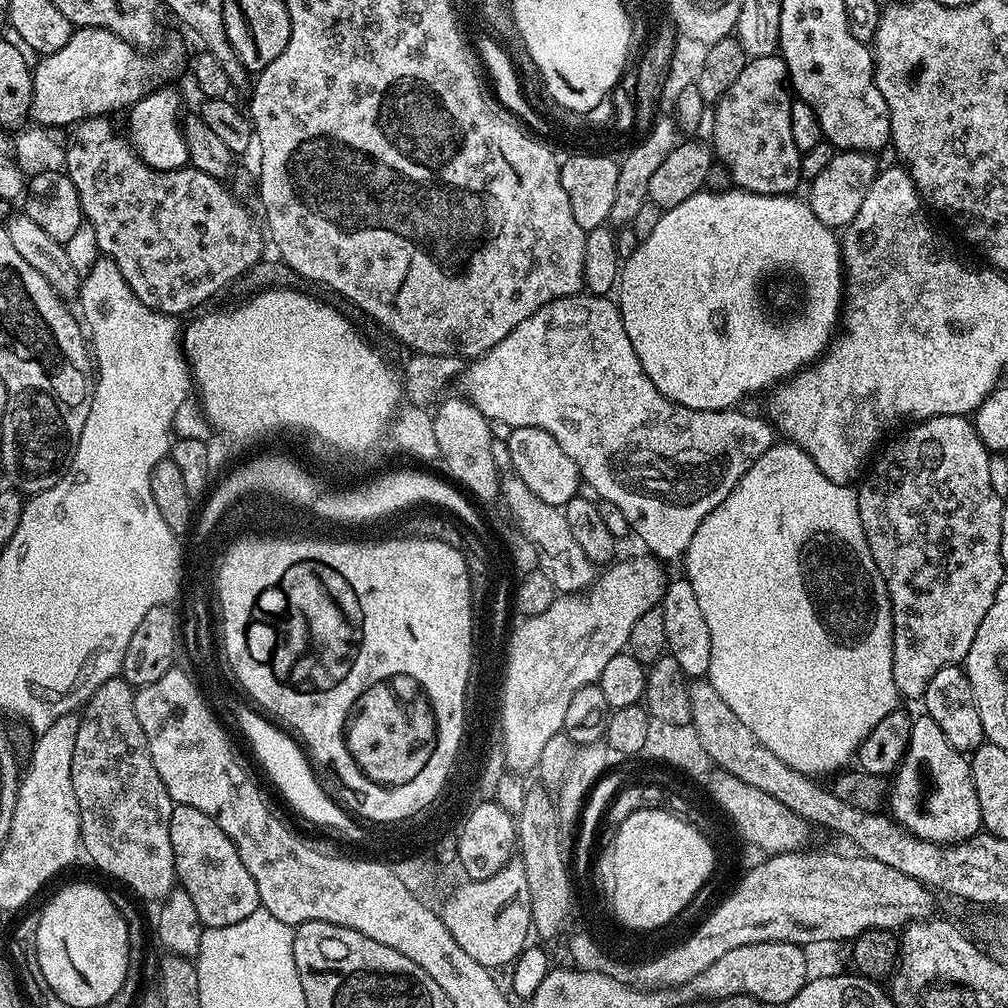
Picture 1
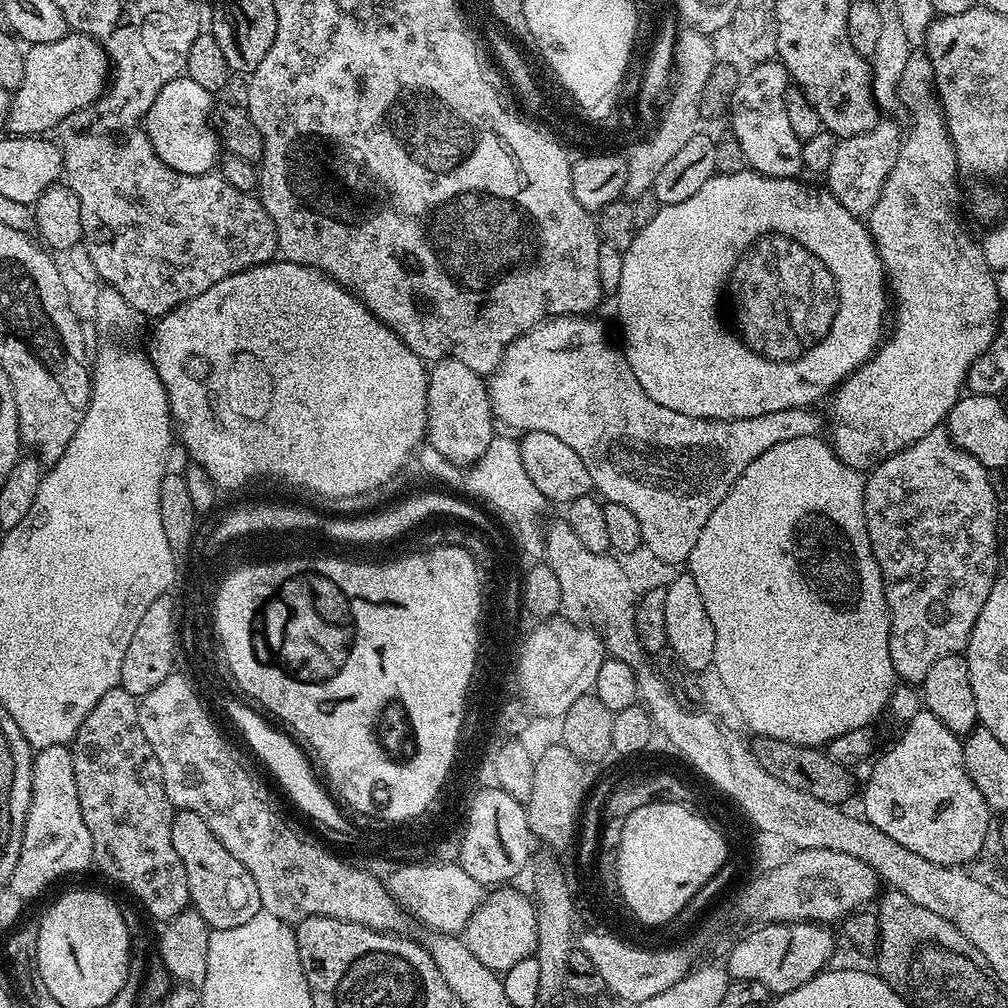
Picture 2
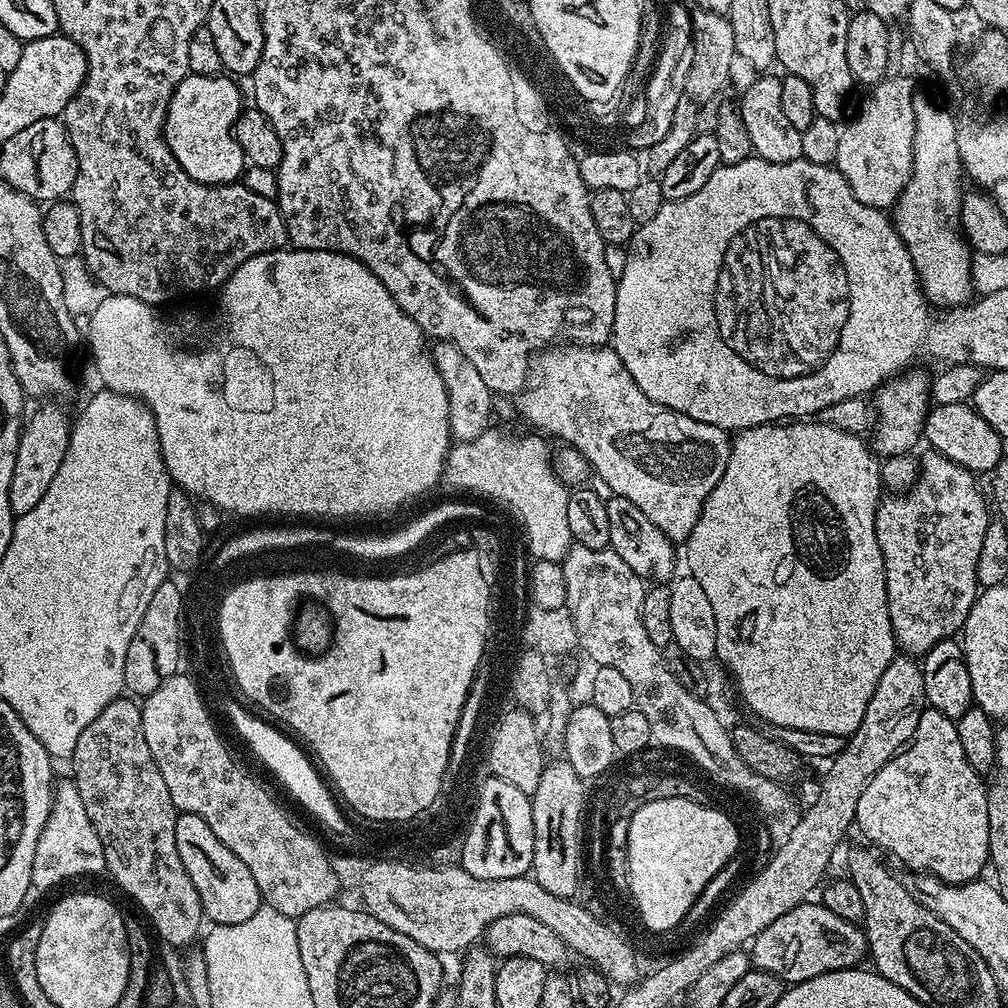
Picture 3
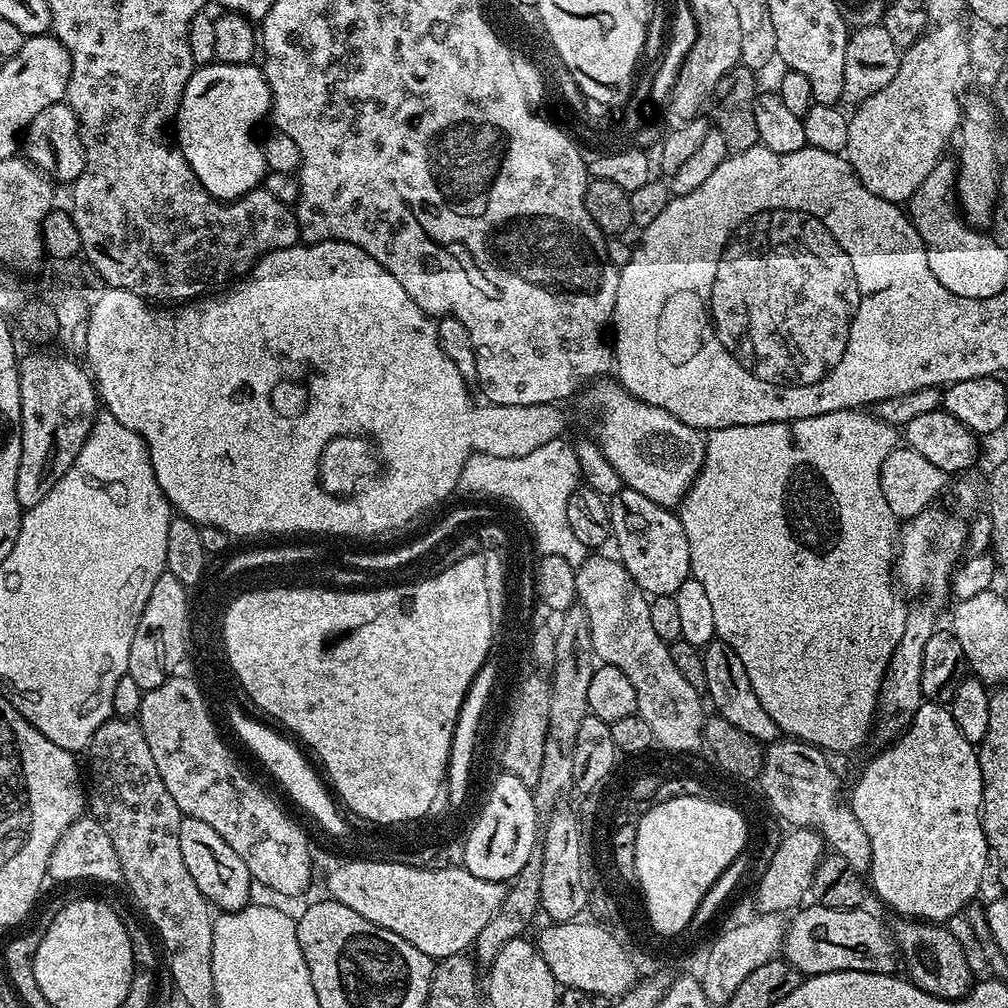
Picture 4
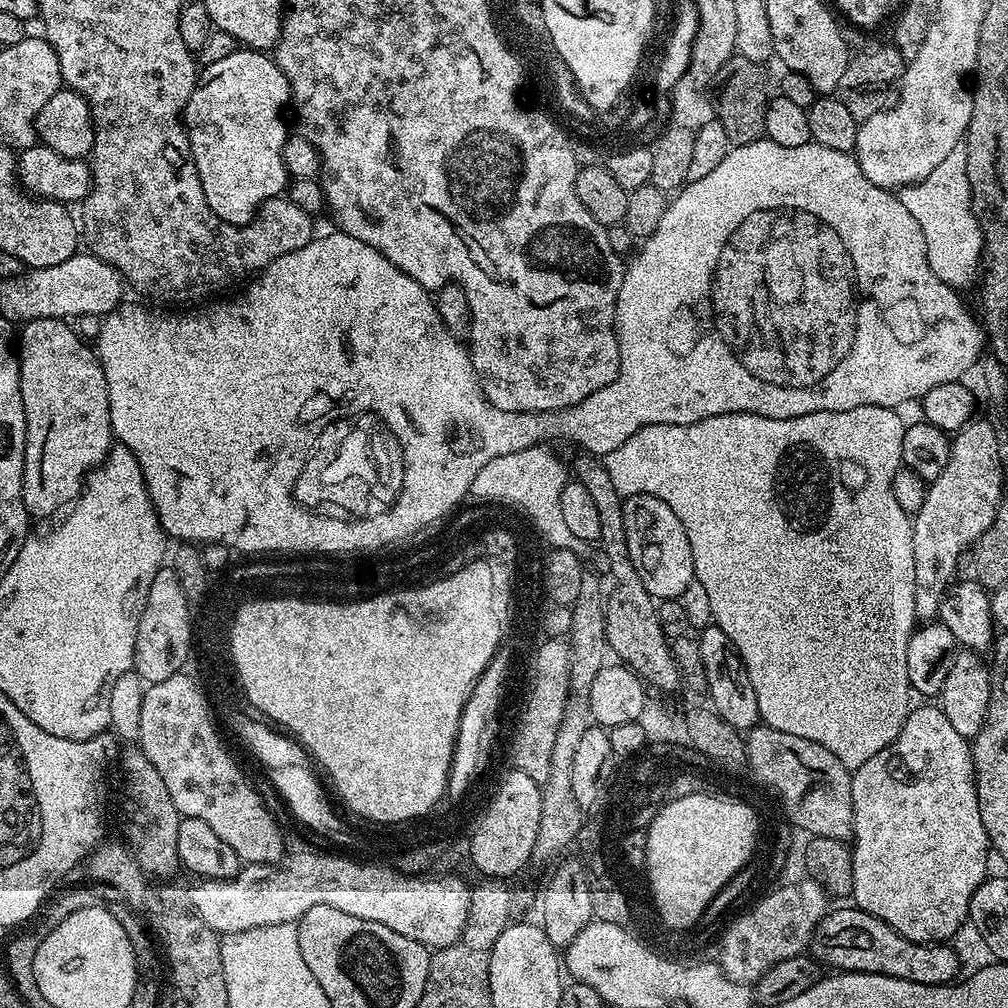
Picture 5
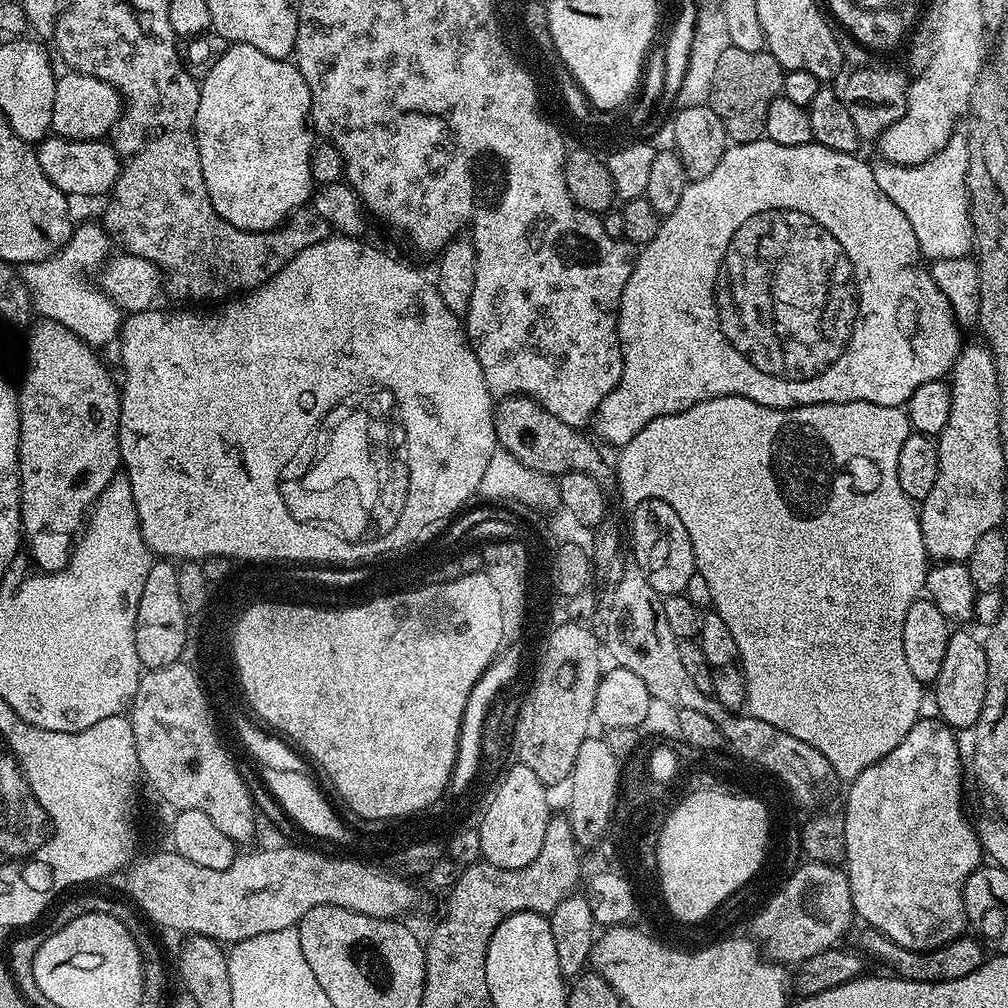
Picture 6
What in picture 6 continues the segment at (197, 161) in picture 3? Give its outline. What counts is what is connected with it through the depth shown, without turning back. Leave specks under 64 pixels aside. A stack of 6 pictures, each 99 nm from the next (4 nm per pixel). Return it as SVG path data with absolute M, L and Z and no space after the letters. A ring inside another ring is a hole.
M232 44L218 58L218 63L214 65L214 70L210 70L199 81L200 97L198 98L198 110L196 111L196 145L198 146L198 158L202 162L202 178L206 182L206 190L210 194L210 202L214 210L230 226L241 228L247 232L271 232L274 228L279 228L291 217L297 208L305 207L314 195L314 181L312 179L312 149L314 147L314 132L310 127L310 117L312 115L312 99L310 90L302 78L302 74L297 70L295 63L291 59L279 60L270 58L270 54L262 54L262 50L254 50L254 46L245 44Z

